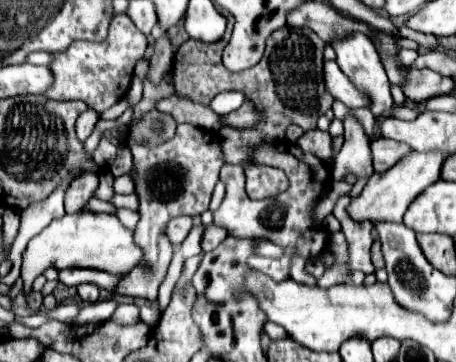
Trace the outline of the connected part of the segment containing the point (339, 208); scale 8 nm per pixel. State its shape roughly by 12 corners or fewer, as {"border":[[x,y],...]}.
{"border":[[350,193],[340,195],[334,217],[348,239],[350,273],[374,273],[370,261],[372,225],[354,223],[346,205]]}

